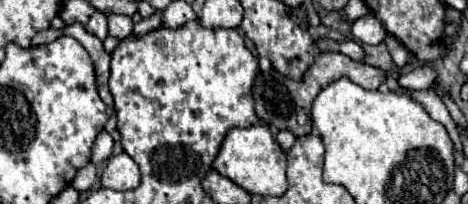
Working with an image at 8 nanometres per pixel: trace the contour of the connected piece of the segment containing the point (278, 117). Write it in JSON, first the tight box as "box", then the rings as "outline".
{"box":[253,51,385,137],"outline":[[[323,51],[323,53],[319,53],[317,55],[317,59],[315,59],[315,63],[307,69],[307,73],[299,79],[299,81],[293,81],[293,79],[289,79],[289,77],[283,77],[279,71],[275,71],[275,69],[271,69],[271,71],[267,71],[267,73],[259,73],[257,77],[255,77],[255,81],[253,81],[253,101],[255,101],[255,113],[257,113],[257,117],[259,117],[259,121],[263,123],[263,125],[273,125],[277,131],[291,131],[295,137],[301,137],[301,135],[307,135],[307,133],[311,133],[311,125],[299,125],[299,121],[297,121],[297,115],[299,115],[299,111],[311,111],[311,103],[313,103],[313,99],[317,97],[317,93],[327,85],[327,83],[331,83],[331,81],[337,81],[337,79],[341,79],[341,77],[349,77],[353,83],[357,83],[357,85],[361,85],[363,89],[377,89],[383,81],[385,81],[385,71],[381,71],[381,69],[375,69],[375,67],[371,67],[371,65],[367,65],[367,63],[355,63],[353,59],[349,59],[349,57],[345,57],[345,55],[341,55],[341,53],[335,53],[335,51]]]}

